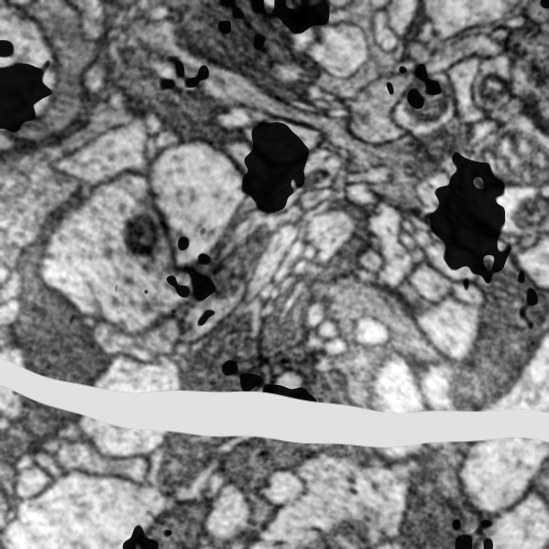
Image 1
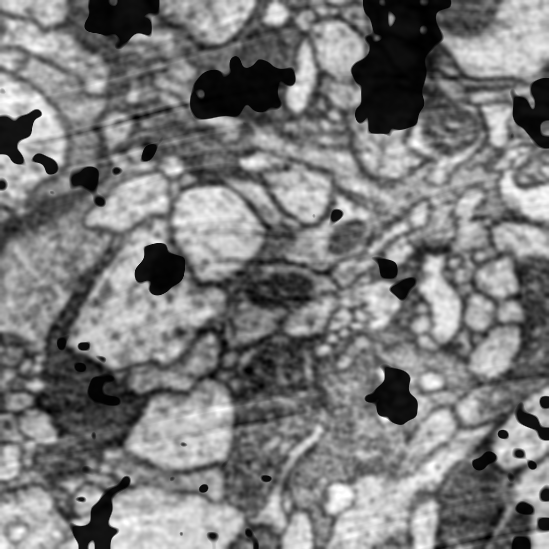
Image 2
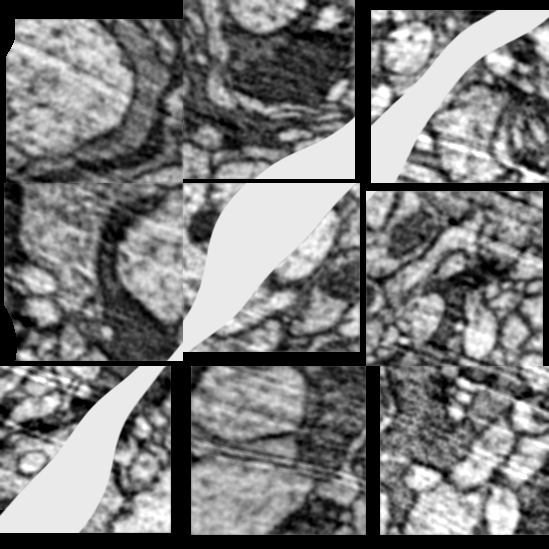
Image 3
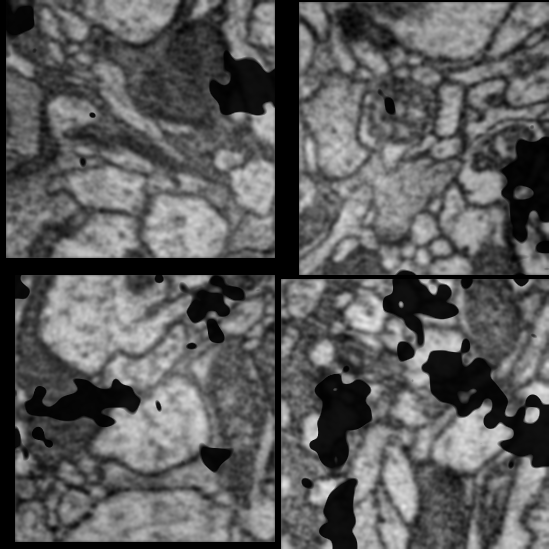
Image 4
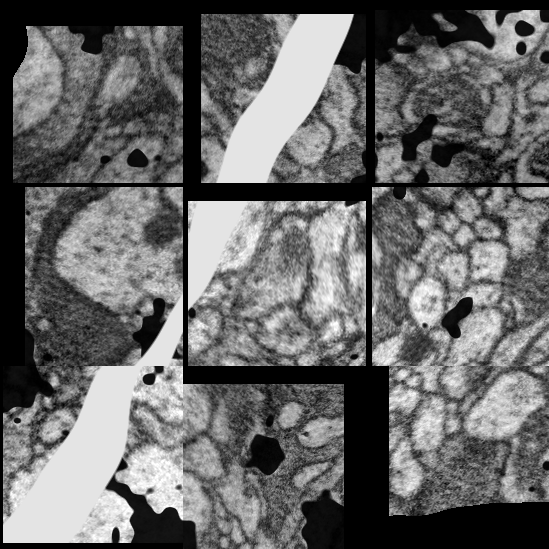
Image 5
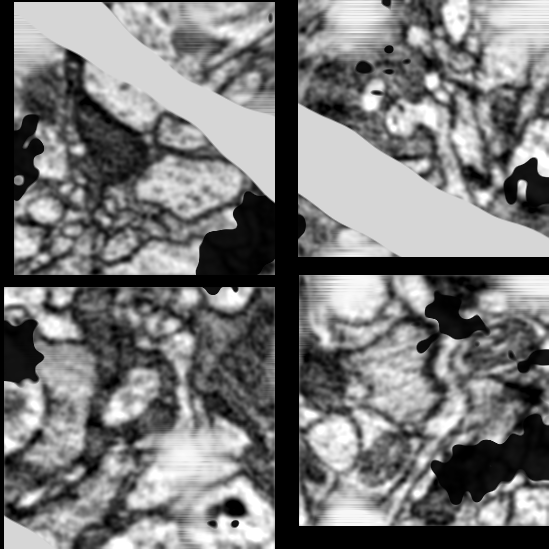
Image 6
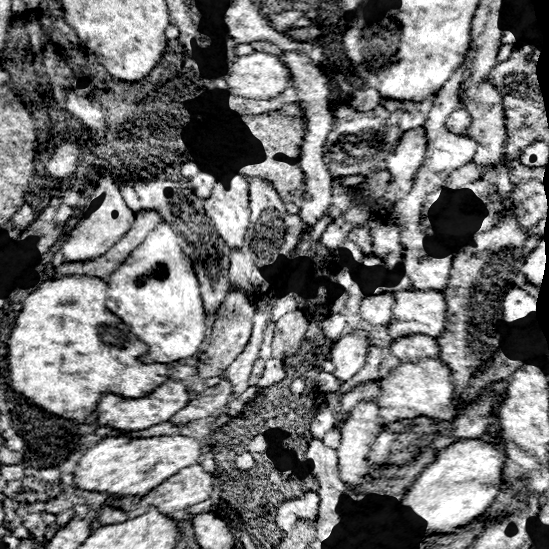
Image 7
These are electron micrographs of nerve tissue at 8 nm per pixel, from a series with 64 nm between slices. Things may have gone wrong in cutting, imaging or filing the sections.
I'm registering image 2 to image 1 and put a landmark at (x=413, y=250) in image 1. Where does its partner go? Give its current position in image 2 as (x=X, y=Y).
(x=463, y=287)

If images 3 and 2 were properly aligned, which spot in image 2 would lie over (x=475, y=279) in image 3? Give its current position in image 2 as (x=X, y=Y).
(x=423, y=261)

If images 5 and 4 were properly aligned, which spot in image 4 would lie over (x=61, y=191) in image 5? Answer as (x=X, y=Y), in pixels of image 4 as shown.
(x=37, y=214)

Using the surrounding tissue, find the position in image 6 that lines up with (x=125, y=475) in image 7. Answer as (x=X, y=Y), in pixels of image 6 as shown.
(x=176, y=196)

